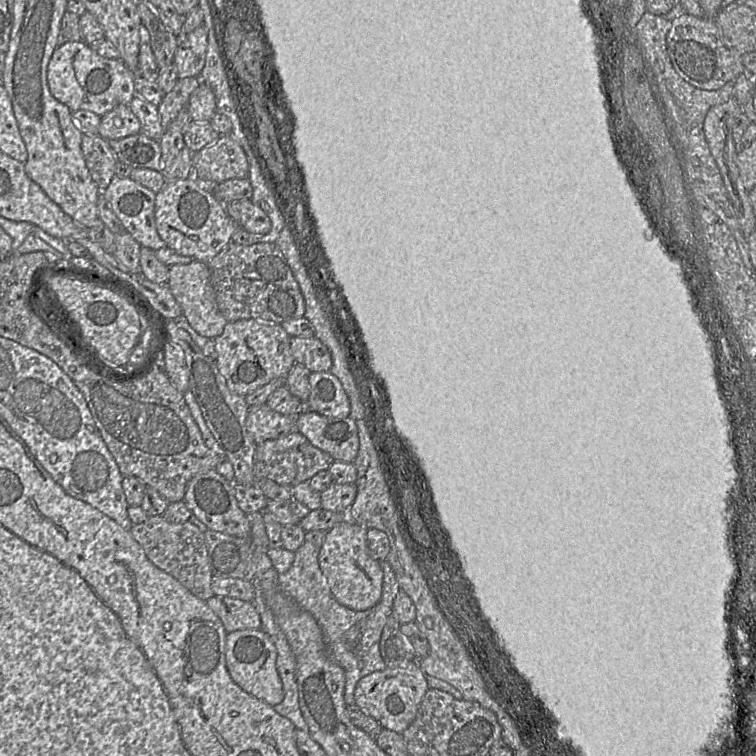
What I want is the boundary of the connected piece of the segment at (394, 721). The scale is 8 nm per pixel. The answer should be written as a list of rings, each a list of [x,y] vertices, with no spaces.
[[[418,661],[411,662],[405,667],[385,667],[362,677],[357,682],[354,704],[377,720],[382,728],[402,733],[414,721],[420,703],[429,689],[426,679]]]

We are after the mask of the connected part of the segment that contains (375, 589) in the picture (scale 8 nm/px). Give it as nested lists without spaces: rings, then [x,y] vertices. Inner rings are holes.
[[[344,518],[326,532],[320,547],[318,562],[335,600],[352,610],[373,608],[381,599],[383,570],[380,561],[374,559],[367,547],[367,529]]]

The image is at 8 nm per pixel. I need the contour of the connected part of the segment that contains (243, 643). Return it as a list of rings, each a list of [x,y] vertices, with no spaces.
[[[260,628],[236,630],[226,636],[226,666],[232,680],[245,692],[275,706],[283,699],[283,685],[276,668],[277,650]]]

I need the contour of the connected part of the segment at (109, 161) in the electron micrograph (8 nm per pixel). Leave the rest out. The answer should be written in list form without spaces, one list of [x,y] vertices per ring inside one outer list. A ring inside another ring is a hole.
[[[83,134],[81,149],[93,180],[100,192],[104,191],[116,175],[116,165],[118,163],[108,140],[98,134]]]

